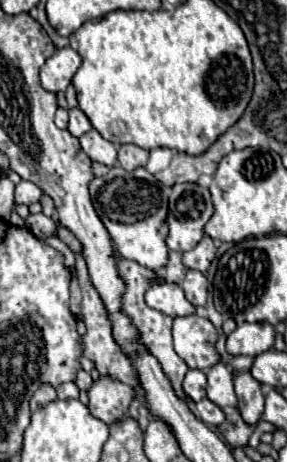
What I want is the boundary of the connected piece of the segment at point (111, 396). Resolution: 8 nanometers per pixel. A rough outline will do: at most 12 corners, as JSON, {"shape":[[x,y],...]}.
{"shape":[[100,375],[88,389],[90,413],[110,425],[124,417],[132,387]]}

